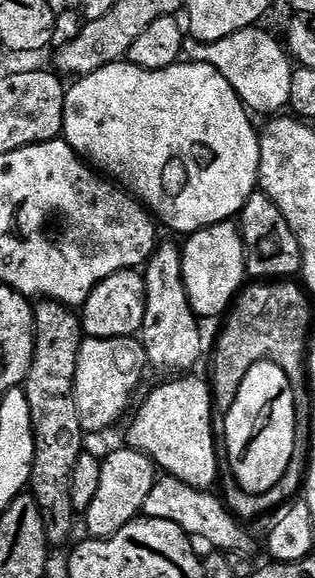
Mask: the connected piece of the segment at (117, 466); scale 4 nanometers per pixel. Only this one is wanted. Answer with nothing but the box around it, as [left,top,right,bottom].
[83,446,159,540]

